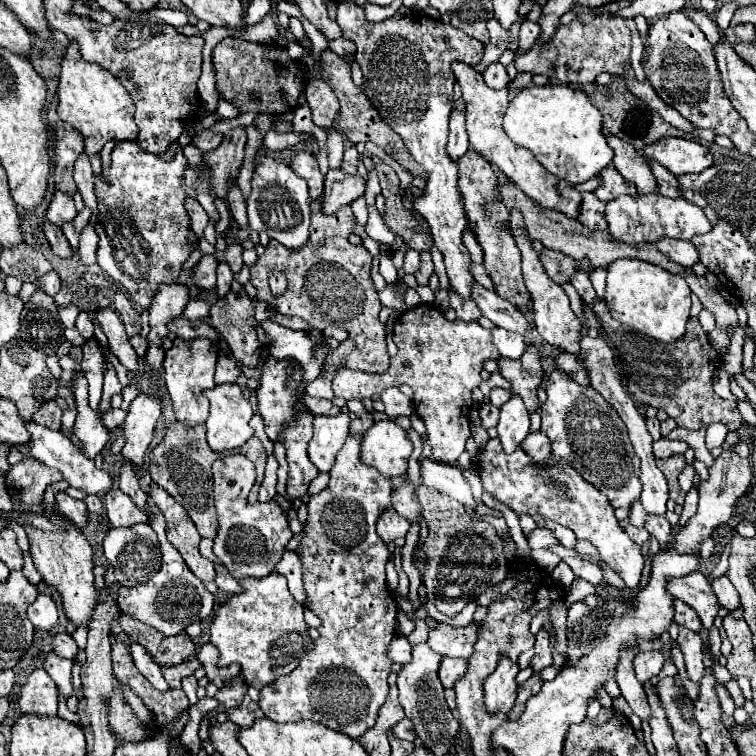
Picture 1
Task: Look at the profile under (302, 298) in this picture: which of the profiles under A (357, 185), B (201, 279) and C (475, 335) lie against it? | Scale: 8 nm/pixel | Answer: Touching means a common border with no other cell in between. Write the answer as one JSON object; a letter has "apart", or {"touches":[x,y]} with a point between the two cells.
{"A":{"touches":[330,213]},"B":"apart","C":{"touches":[369,372]}}

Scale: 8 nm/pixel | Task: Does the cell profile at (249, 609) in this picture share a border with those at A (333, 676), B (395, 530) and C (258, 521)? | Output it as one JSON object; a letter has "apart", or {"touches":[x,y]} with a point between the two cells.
{"A":{"touches":[292,671]},"B":"apart","C":{"touches":[256,577]}}

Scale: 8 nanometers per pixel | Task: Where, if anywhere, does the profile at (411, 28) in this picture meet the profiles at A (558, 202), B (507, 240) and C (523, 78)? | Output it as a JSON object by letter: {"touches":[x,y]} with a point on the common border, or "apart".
{"A":{"touches":[453,70]},"B":{"touches":[461,195]},"C":"apart"}

